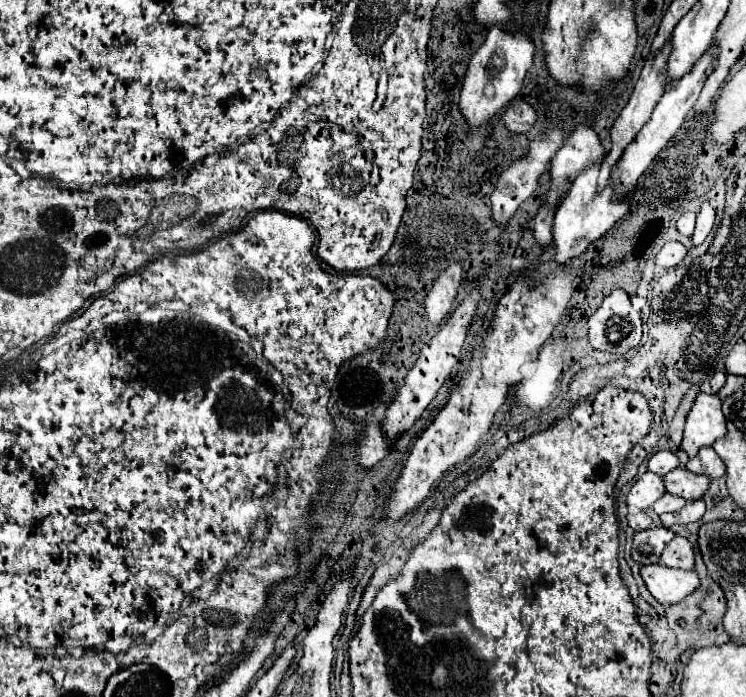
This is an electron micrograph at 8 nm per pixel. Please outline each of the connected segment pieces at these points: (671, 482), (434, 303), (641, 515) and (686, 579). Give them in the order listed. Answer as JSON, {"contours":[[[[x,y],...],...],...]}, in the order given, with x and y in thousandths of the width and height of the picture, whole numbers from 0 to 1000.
{"contours":[[[[918,669],[902,671],[902,677],[894,677],[889,683],[891,700],[902,712],[916,712],[918,717],[934,717],[942,714],[948,697],[950,697],[950,683],[929,680]]],[[[599,382],[588,396],[583,399],[583,407],[578,410],[572,428],[570,428],[570,445],[580,465],[591,465],[602,448],[610,439],[610,425],[618,410],[618,382]]],[[[843,735],[840,737],[840,752],[851,760],[851,763],[857,763],[857,760],[865,760],[865,758],[870,758],[873,755],[873,743],[865,737],[865,735]]],[[[886,806],[865,809],[859,815],[859,829],[865,832],[867,846],[889,869],[908,867],[908,861],[916,861],[918,855],[924,855],[924,849],[929,849],[937,838],[937,829],[932,821],[897,815]]]]}

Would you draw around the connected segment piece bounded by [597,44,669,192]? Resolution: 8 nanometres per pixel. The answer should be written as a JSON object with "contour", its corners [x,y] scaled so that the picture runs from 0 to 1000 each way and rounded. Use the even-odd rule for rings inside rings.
{"contour":[[[891,63],[889,75],[883,75],[881,80],[875,80],[875,86],[867,86],[867,89],[865,89],[862,103],[859,103],[859,109],[857,109],[857,115],[854,115],[854,121],[851,121],[851,126],[849,126],[849,135],[846,135],[843,146],[838,149],[838,155],[835,155],[832,164],[830,164],[830,169],[827,169],[824,178],[819,181],[819,189],[816,189],[816,195],[819,195],[819,215],[811,221],[811,230],[808,230],[806,241],[803,241],[803,258],[800,258],[800,273],[803,273],[803,275],[806,275],[806,270],[811,270],[811,264],[816,261],[816,247],[819,247],[822,235],[830,230],[830,224],[832,224],[832,218],[838,215],[838,209],[843,207],[843,201],[849,201],[849,195],[854,195],[854,189],[857,189],[857,187],[865,181],[865,175],[873,169],[873,161],[875,161],[878,149],[883,146],[883,141],[886,141],[889,132],[891,132],[891,80],[897,80],[897,63]]]}

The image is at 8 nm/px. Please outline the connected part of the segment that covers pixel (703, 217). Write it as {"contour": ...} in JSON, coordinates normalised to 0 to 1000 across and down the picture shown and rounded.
{"contour":[[[942,293],[940,304],[934,307],[934,324],[932,324],[932,333],[926,339],[926,347],[934,353],[934,350],[942,350],[942,344],[948,341],[948,336],[953,333],[956,327],[956,319],[958,319],[958,298],[953,298],[953,293]]]}

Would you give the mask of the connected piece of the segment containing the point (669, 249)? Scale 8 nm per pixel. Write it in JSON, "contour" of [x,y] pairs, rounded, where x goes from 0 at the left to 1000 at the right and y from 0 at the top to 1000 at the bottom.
{"contour":[[[894,347],[878,367],[878,379],[881,382],[905,382],[908,376],[916,373],[916,367],[921,364],[918,353],[910,347]]]}

